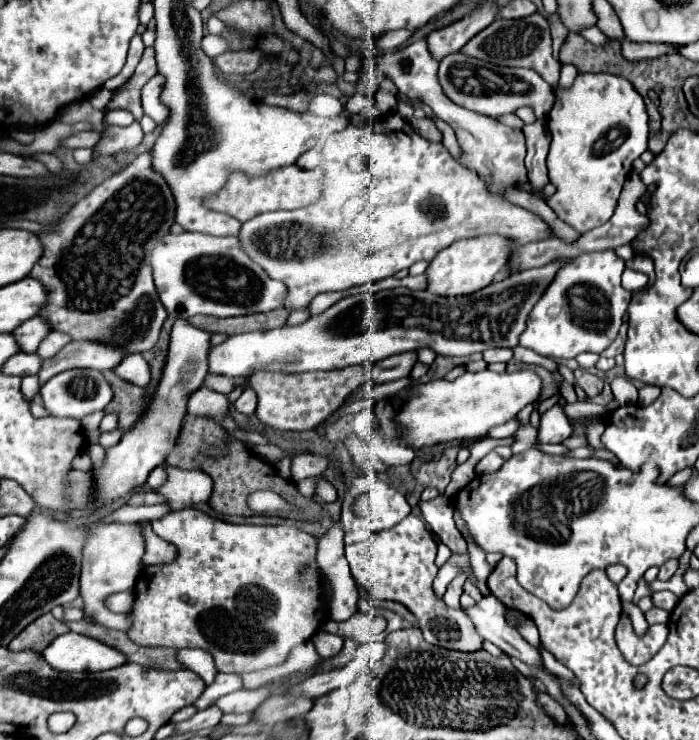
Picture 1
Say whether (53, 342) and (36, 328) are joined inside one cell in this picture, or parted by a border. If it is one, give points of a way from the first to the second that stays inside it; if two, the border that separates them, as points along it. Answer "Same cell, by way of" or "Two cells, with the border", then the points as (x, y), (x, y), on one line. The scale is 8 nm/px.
Two cells, with the border (36, 353), (36, 350), (39, 348), (39, 345), (42, 343), (43, 339), (51, 331)

